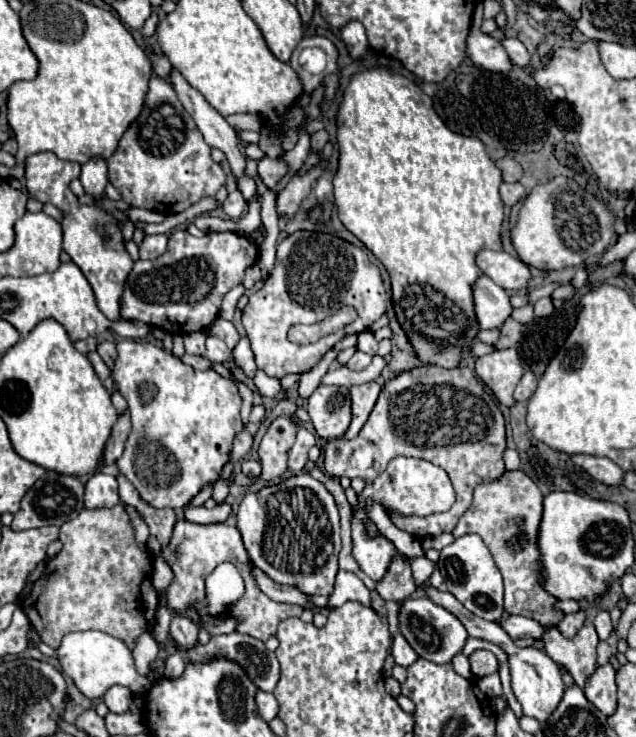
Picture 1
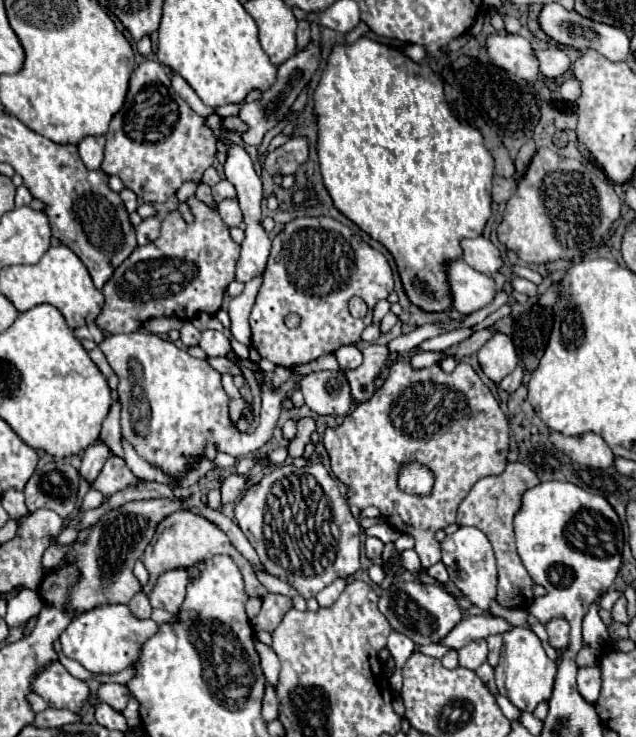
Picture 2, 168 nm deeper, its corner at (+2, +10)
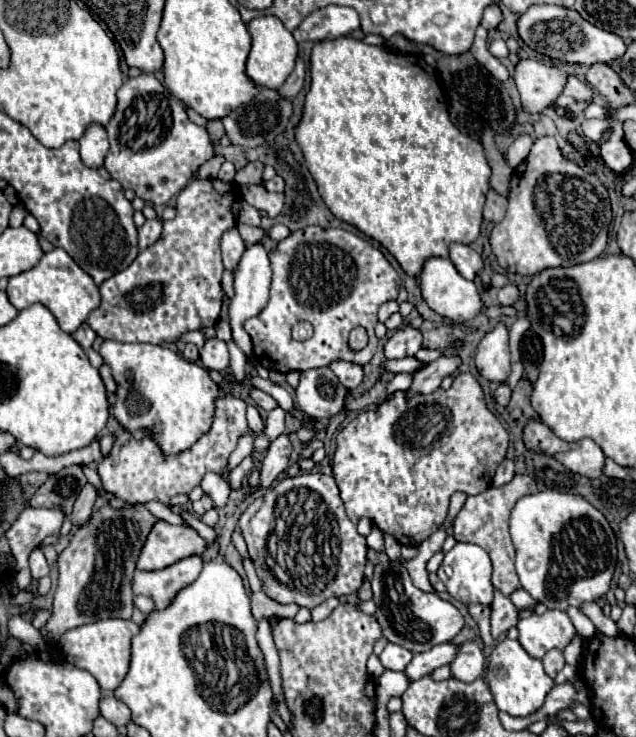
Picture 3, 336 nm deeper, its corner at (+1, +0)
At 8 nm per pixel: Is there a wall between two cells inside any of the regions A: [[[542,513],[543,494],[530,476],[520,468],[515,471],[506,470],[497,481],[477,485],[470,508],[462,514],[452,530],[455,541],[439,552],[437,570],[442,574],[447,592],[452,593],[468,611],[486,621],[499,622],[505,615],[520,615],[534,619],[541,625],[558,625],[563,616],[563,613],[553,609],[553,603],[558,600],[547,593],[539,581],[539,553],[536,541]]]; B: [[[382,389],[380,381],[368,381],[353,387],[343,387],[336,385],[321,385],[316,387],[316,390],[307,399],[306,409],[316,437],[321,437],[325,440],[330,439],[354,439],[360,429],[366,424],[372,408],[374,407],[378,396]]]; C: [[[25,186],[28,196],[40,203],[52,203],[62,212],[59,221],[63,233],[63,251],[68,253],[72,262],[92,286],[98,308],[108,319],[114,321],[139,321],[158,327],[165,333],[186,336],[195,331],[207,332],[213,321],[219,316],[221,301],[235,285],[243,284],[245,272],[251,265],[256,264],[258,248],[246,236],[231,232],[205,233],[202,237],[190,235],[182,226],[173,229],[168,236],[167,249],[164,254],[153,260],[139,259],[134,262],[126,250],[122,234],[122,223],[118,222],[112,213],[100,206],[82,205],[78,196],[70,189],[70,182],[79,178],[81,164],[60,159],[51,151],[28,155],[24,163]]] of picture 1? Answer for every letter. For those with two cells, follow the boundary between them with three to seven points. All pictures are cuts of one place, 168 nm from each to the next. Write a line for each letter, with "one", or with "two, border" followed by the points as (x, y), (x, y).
A: two, border (455, 538), (463, 534), (474, 533), (487, 547), (502, 577), (502, 603), (505, 614)
B: two, border (349, 388), (351, 417), (343, 437)
C: two, border (134, 262), (125, 278), (119, 299), (119, 317), (121, 319)

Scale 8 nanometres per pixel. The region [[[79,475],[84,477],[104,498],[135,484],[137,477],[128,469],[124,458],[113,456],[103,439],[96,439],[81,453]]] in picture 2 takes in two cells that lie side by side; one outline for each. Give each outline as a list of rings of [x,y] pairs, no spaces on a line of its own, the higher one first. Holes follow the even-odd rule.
[[[96,439],[95,443],[89,445],[83,453],[81,453],[82,465],[80,465],[79,475],[84,477],[90,484],[95,481],[99,475],[102,466],[112,454],[108,445],[103,439]]]
[[[111,455],[102,466],[95,481],[92,481],[91,486],[107,498],[127,488],[128,485],[135,484],[136,481],[137,477],[128,469],[124,458]]]

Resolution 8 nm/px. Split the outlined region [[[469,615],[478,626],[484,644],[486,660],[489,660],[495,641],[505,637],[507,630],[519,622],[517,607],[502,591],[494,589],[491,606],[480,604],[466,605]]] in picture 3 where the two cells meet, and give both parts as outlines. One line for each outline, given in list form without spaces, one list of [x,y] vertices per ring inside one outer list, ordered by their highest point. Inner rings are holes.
[[[494,589],[493,601],[490,606],[490,629],[495,641],[505,637],[507,630],[519,622],[517,607],[511,603],[509,597],[502,595],[502,591]]]
[[[474,603],[468,604],[466,606],[469,615],[472,617],[473,621],[476,623],[480,631],[480,637],[483,640],[482,643],[484,644],[484,654],[486,656],[486,660],[488,661],[491,655],[492,646],[495,644],[495,640],[493,639],[490,629],[490,606]]]

